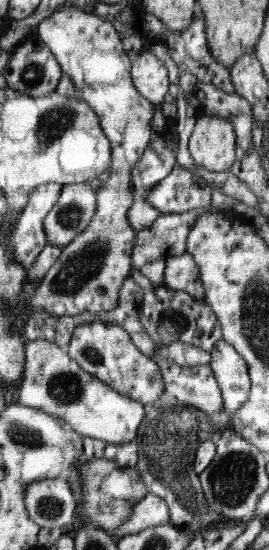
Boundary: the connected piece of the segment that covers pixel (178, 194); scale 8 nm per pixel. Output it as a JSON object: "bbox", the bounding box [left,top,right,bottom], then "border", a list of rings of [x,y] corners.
{"bbox":[144,163,213,214],"border":[[[177,163],[170,175],[152,187],[144,200],[160,214],[182,214],[208,206],[213,191],[209,183],[203,179],[198,181],[196,175]]]}

